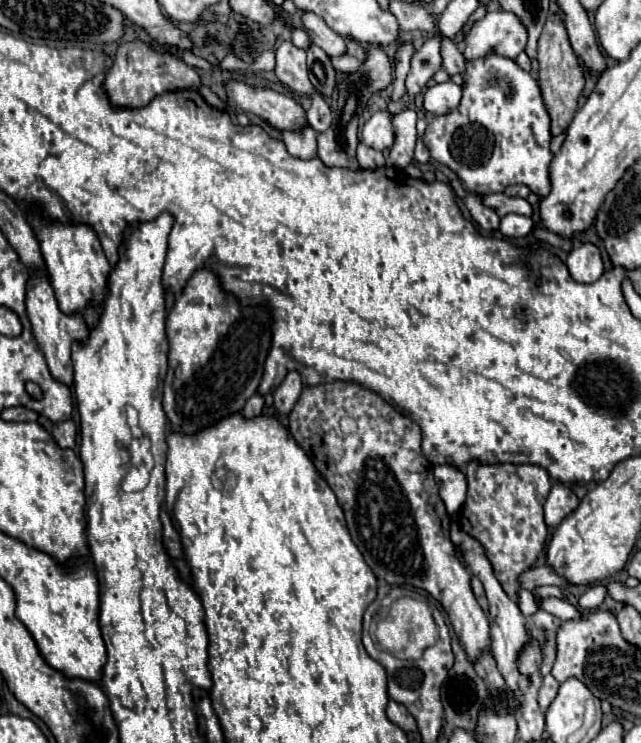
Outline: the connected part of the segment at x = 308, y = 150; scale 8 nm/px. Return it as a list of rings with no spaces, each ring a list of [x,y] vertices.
[[[305,126],[301,130],[285,130],[281,132],[283,142],[287,144],[287,150],[297,158],[313,158],[317,156],[317,132],[311,126]]]

